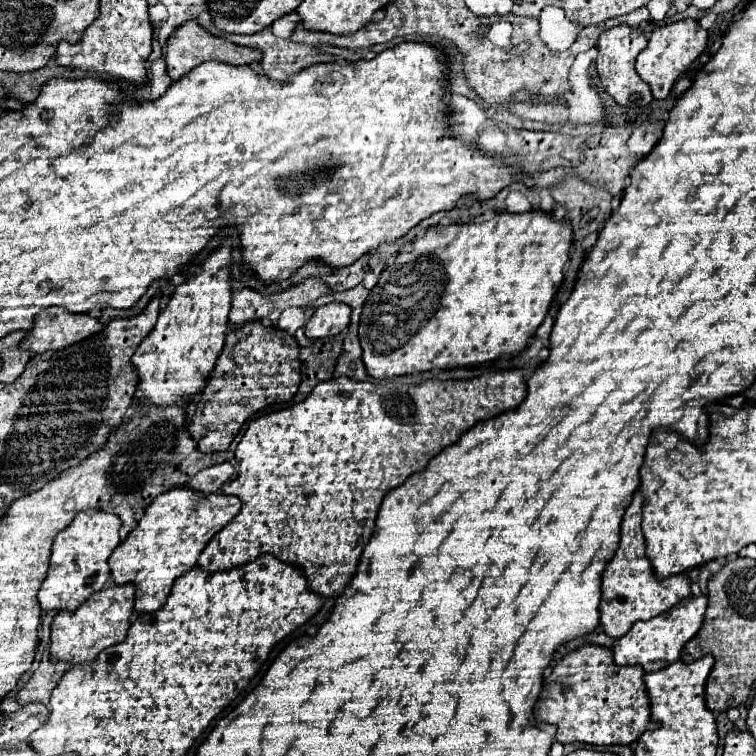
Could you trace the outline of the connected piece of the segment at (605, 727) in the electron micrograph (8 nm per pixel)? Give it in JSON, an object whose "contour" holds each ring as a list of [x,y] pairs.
{"contour":[[[585,644],[557,660],[543,684],[533,716],[541,722],[555,724],[555,740],[561,744],[631,744],[643,732],[659,726],[651,720],[649,694],[643,676],[645,672],[639,666],[617,666],[611,648]]]}

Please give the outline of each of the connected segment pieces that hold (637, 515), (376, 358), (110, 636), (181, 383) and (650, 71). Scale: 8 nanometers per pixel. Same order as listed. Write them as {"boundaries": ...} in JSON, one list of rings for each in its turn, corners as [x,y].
{"boundaries":[[[[637,490],[633,496],[631,506],[625,512],[625,518],[621,522],[621,542],[615,550],[611,562],[607,564],[603,572],[603,586],[601,586],[601,626],[607,636],[621,638],[625,636],[631,626],[639,620],[649,620],[653,616],[659,616],[667,610],[671,610],[679,600],[691,596],[691,584],[685,576],[673,576],[665,582],[657,582],[653,576],[653,568],[645,556],[645,538],[641,530],[641,506],[643,496]]],[[[501,212],[481,224],[467,222],[467,224],[451,224],[441,230],[429,230],[423,238],[417,238],[413,242],[413,252],[403,252],[387,264],[387,268],[381,272],[379,282],[375,284],[375,288],[369,292],[365,300],[365,306],[361,312],[361,324],[359,324],[359,340],[363,348],[365,370],[373,378],[395,378],[395,376],[405,376],[405,374],[429,372],[433,368],[451,370],[451,368],[475,366],[475,364],[497,360],[499,356],[505,356],[505,354],[523,352],[529,340],[535,336],[535,330],[541,326],[543,318],[547,316],[553,296],[563,282],[563,268],[569,260],[567,254],[571,246],[571,236],[573,236],[573,230],[567,220],[555,220],[553,214],[545,214],[545,212],[523,212],[523,214]]],[[[131,584],[109,586],[107,590],[99,590],[95,596],[89,596],[75,612],[59,612],[51,624],[51,662],[69,662],[73,666],[87,664],[95,660],[105,648],[119,644],[127,636],[131,618],[135,614],[133,598],[135,588],[131,588]]],[[[225,242],[203,262],[197,276],[177,286],[165,310],[159,314],[155,330],[151,330],[151,334],[139,344],[131,358],[139,374],[135,402],[165,408],[181,404],[181,400],[193,402],[193,398],[205,388],[207,378],[223,350],[229,324],[229,260],[231,248],[229,242]]],[[[685,18],[667,26],[659,26],[653,30],[647,48],[637,56],[637,74],[651,86],[655,98],[667,98],[675,80],[691,66],[691,62],[707,48],[707,30],[699,26],[697,20]]]]}

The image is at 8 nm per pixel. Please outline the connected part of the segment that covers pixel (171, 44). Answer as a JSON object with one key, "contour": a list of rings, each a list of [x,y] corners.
{"contour":[[[189,20],[183,26],[179,26],[175,30],[175,34],[167,40],[167,72],[169,72],[171,80],[175,82],[205,60],[219,60],[219,62],[233,64],[233,66],[245,66],[245,64],[259,62],[261,60],[261,50],[235,46],[233,42],[229,42],[225,38],[209,34],[201,24],[197,24],[197,20]]]}

